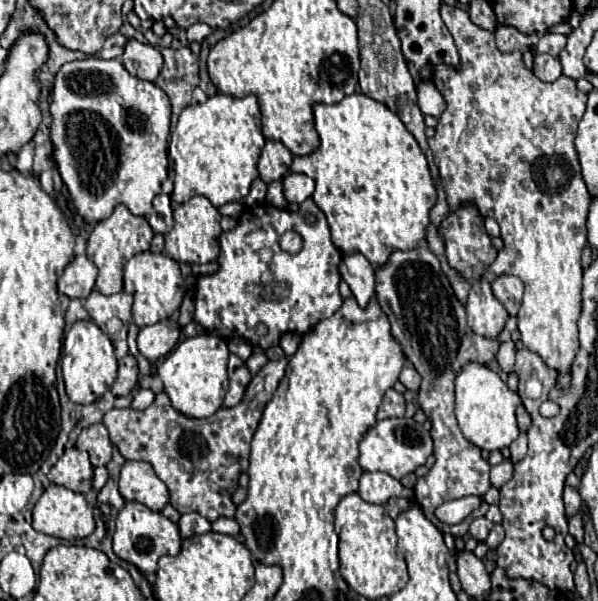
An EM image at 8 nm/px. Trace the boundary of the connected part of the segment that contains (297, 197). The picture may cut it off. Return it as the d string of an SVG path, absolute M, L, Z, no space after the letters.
M289 173L283 177L283 193L289 203L303 203L315 191L315 181L301 173Z

